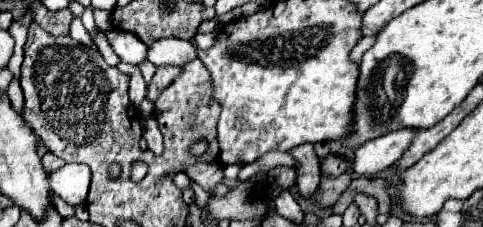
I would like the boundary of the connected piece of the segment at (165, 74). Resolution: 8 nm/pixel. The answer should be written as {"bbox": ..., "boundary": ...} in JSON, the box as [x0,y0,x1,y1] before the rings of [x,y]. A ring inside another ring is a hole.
{"bbox":[146,65,180,101],"boundary":[[[166,65],[166,67],[158,67],[150,85],[148,85],[148,93],[146,93],[146,99],[148,101],[156,101],[160,97],[160,93],[174,81],[174,77],[178,77],[178,71],[180,67],[172,67],[172,65]]]}

